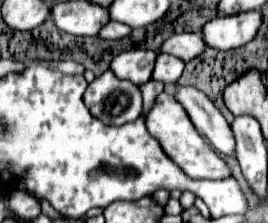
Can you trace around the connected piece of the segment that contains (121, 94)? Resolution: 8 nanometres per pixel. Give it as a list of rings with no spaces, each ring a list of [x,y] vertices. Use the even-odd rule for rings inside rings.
[[[110,69],[88,85],[84,103],[102,123],[116,127],[134,121],[142,113],[140,87],[118,79]]]

